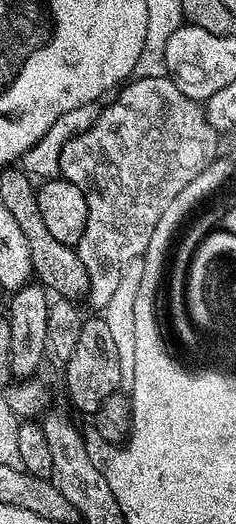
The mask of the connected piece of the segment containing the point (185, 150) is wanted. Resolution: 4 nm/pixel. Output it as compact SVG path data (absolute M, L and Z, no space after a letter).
M167 74L133 78L125 82L115 95L116 100L99 112L89 128L68 139L60 157L59 174L78 185L86 197L86 229L74 248L89 278L86 299L96 309L104 308L110 297L114 297L126 265L147 252L150 237L154 237L162 213L183 196L186 187L217 159L220 151L220 135L207 123L205 108L197 100L186 97Z

